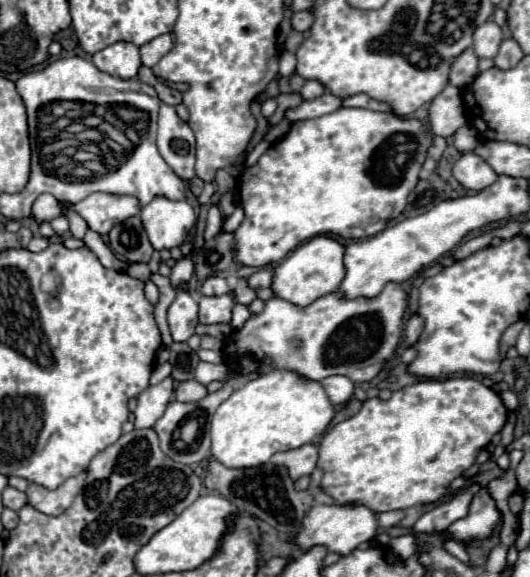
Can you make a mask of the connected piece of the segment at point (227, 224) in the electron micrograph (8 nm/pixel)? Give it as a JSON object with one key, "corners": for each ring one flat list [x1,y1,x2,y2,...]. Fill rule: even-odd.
{"corners":[[242,207,234,209,234,213,232,213,232,215,228,215,228,217,222,221,220,233,232,233,232,231,236,231,236,229,238,229,238,225,242,223,242,217,244,217,244,213,242,213]]}

